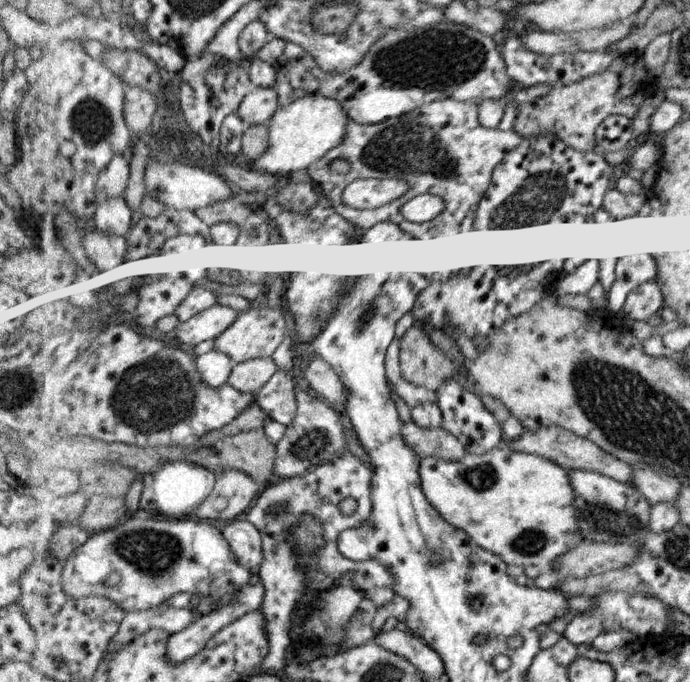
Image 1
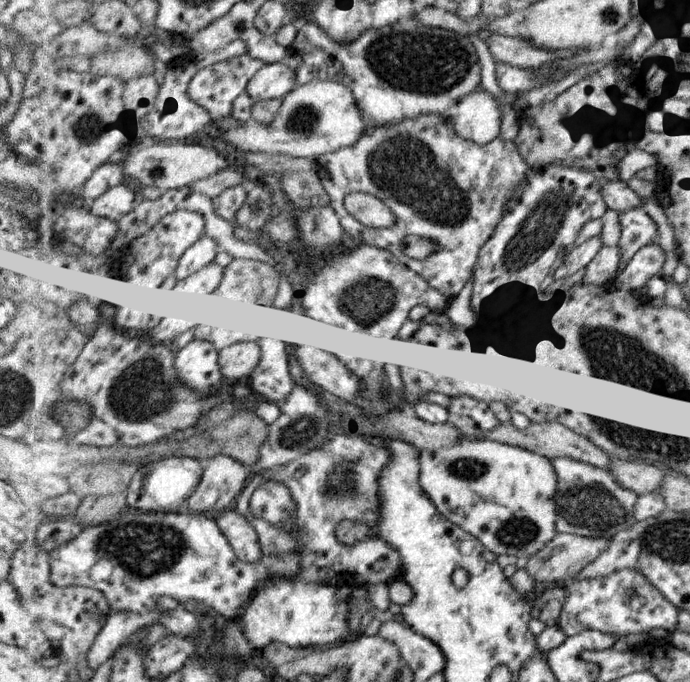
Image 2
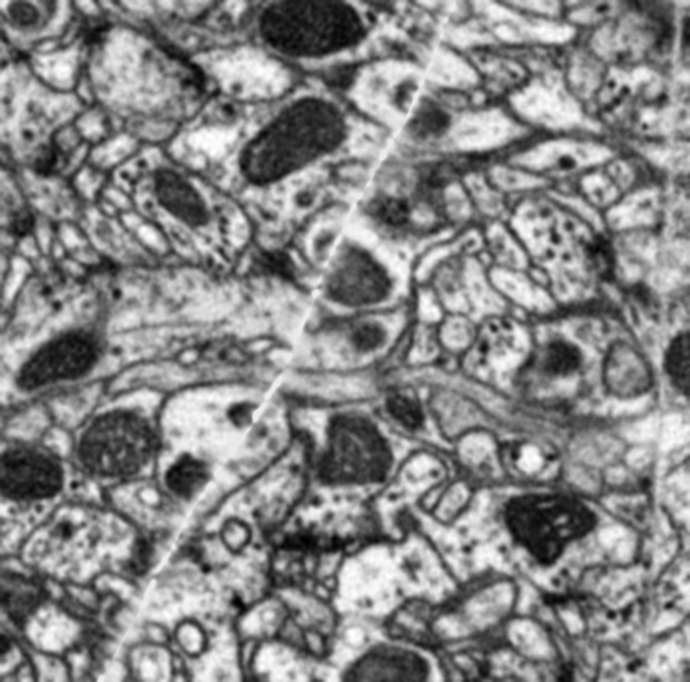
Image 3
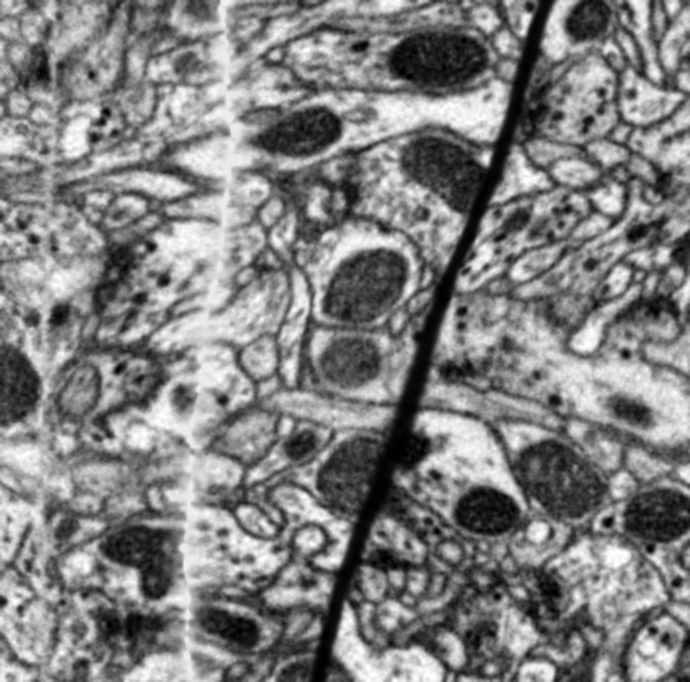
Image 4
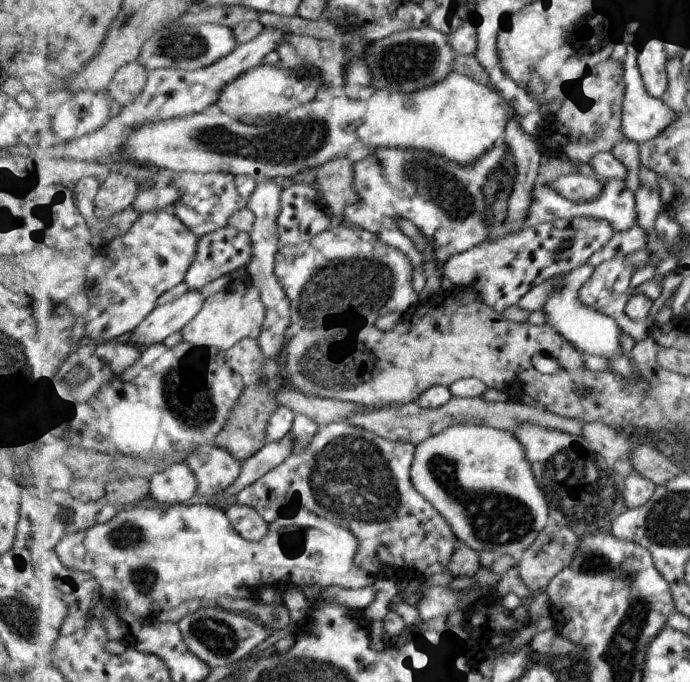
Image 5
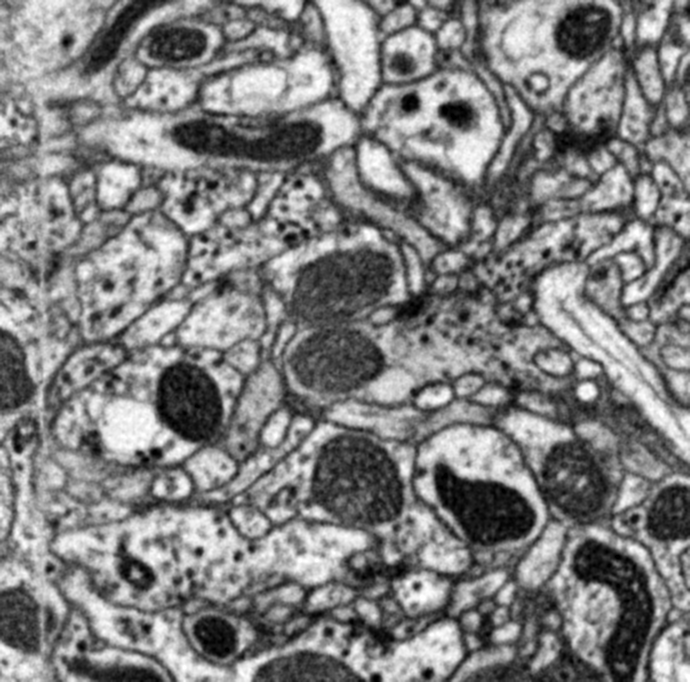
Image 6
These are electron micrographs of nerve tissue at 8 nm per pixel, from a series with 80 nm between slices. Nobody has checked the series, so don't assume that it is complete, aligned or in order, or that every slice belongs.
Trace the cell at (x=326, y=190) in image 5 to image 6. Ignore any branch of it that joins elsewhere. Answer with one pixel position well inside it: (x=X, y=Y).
(x=342, y=175)

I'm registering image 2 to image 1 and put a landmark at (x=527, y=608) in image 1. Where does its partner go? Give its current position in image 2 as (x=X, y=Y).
(x=517, y=599)

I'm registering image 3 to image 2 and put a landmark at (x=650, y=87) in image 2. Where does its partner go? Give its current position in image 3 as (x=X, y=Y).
(x=72, y=45)

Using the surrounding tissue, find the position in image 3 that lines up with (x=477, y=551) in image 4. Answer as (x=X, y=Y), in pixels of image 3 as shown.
(x=207, y=529)

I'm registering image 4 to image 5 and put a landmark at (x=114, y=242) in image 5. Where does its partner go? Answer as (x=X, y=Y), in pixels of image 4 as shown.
(x=125, y=250)

